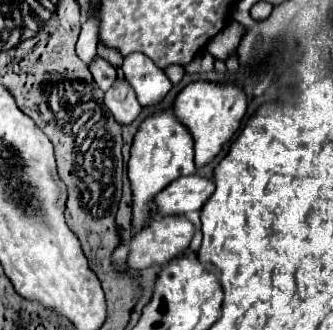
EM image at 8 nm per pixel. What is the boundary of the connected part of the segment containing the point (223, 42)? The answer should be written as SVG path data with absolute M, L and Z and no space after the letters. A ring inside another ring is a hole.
M232 23L232 25L224 27L216 37L212 37L210 43L206 45L206 49L218 59L226 59L238 47L240 37L242 37L242 25Z

